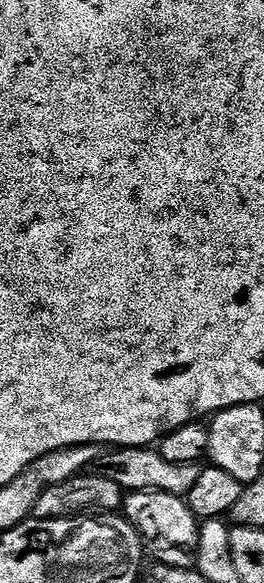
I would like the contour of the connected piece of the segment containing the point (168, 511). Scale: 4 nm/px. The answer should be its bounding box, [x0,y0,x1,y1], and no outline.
[125,491,200,567]

